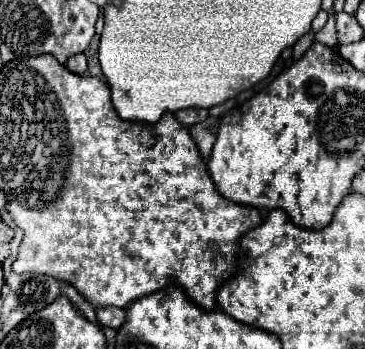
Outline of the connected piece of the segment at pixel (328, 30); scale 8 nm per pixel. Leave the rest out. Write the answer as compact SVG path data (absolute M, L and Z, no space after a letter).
M330 16L328 22L326 22L326 26L316 34L316 42L326 44L326 46L330 46L330 48L338 46L338 36L336 36L336 22L334 22L334 16Z

